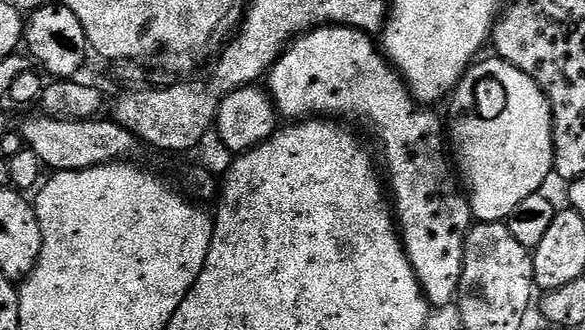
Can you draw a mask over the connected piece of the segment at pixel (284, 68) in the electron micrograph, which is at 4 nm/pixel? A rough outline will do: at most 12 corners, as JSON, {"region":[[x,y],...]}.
{"region":[[315,27],[270,68],[283,120],[378,142],[431,308],[458,294],[469,198],[448,135],[379,44]]}

